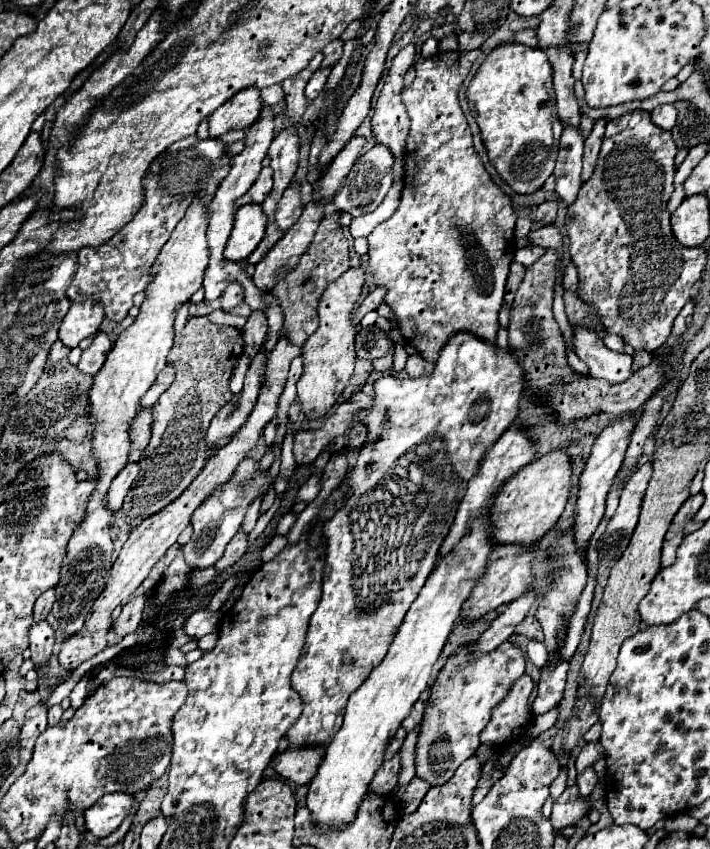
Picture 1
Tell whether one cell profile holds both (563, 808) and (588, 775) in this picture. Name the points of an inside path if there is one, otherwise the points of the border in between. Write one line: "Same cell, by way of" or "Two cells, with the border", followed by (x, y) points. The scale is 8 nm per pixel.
Two cells, with the border (576, 785), (579, 789), (579, 796), (583, 798), (583, 800), (589, 800), (589, 798), (591, 798), (591, 795), (593, 794), (596, 785), (600, 781)

